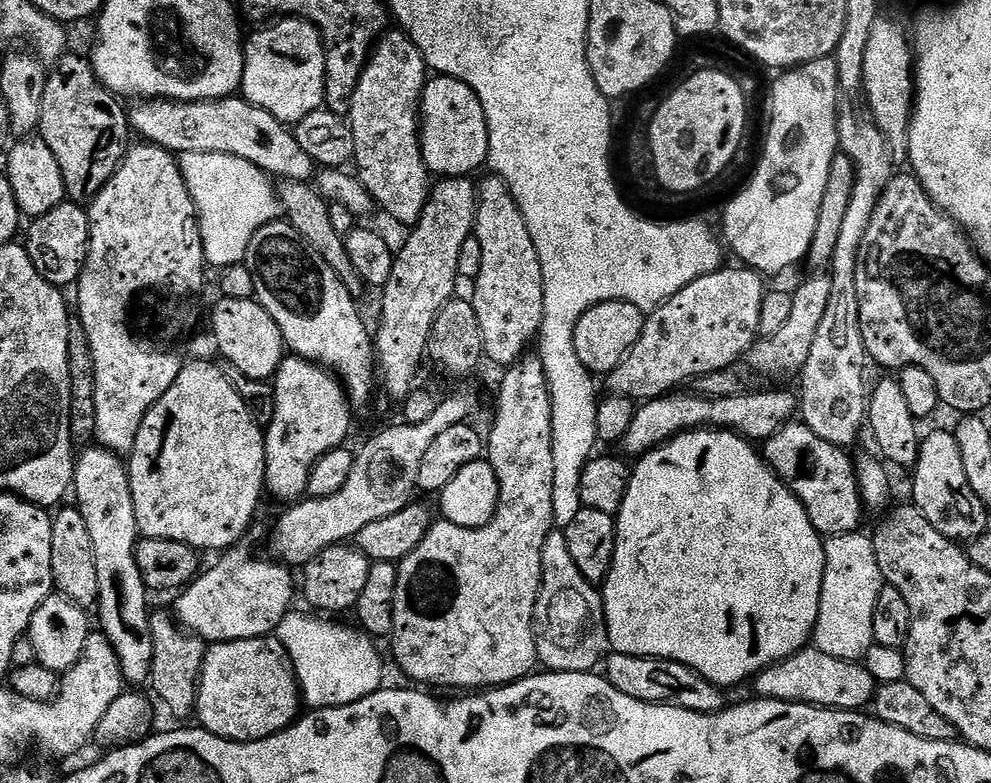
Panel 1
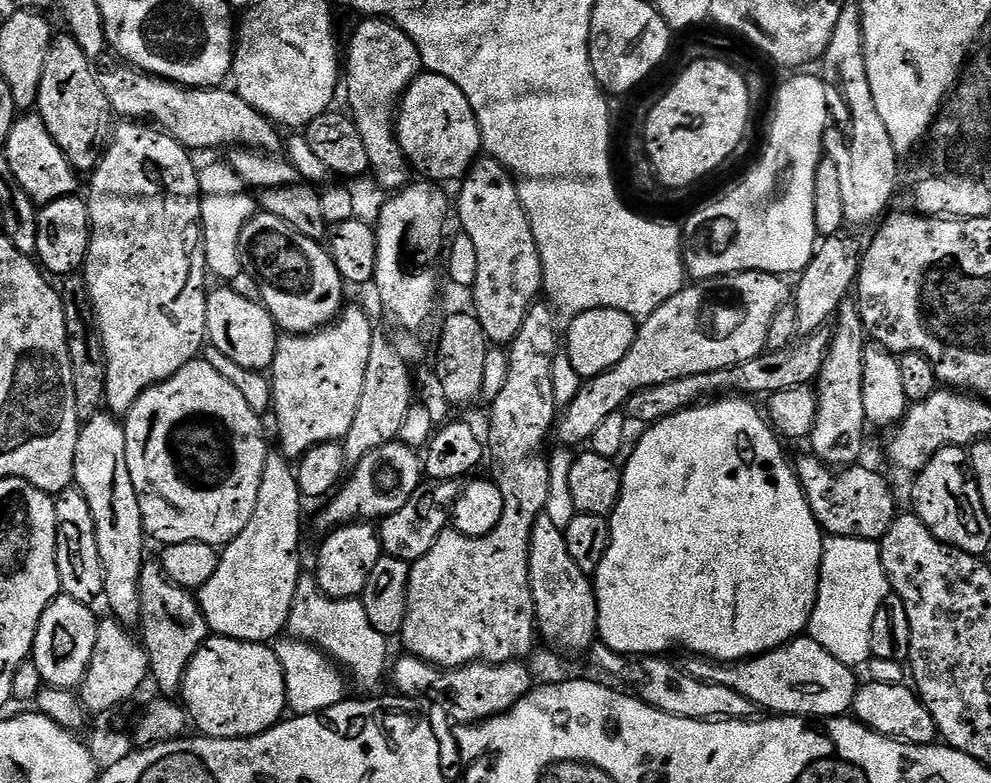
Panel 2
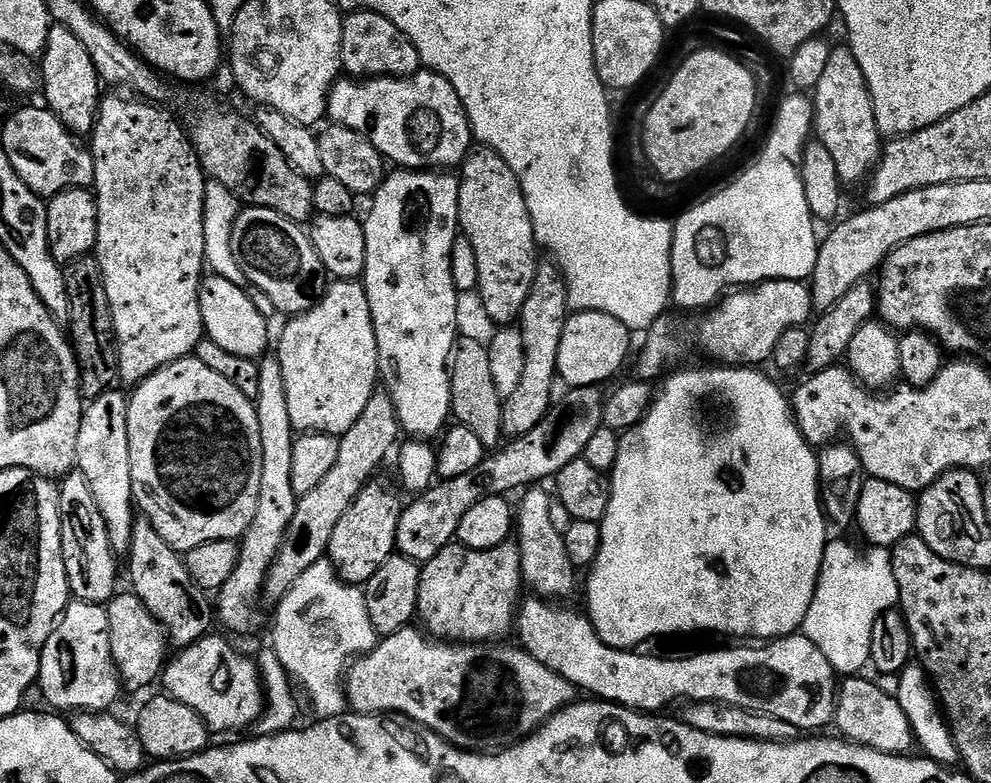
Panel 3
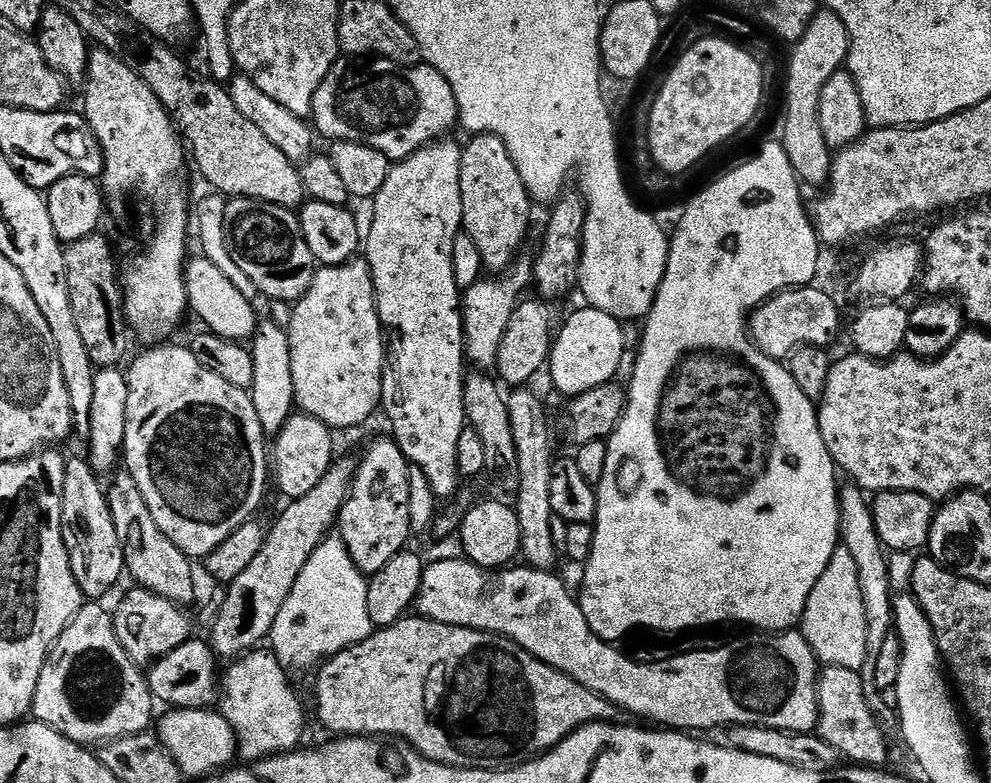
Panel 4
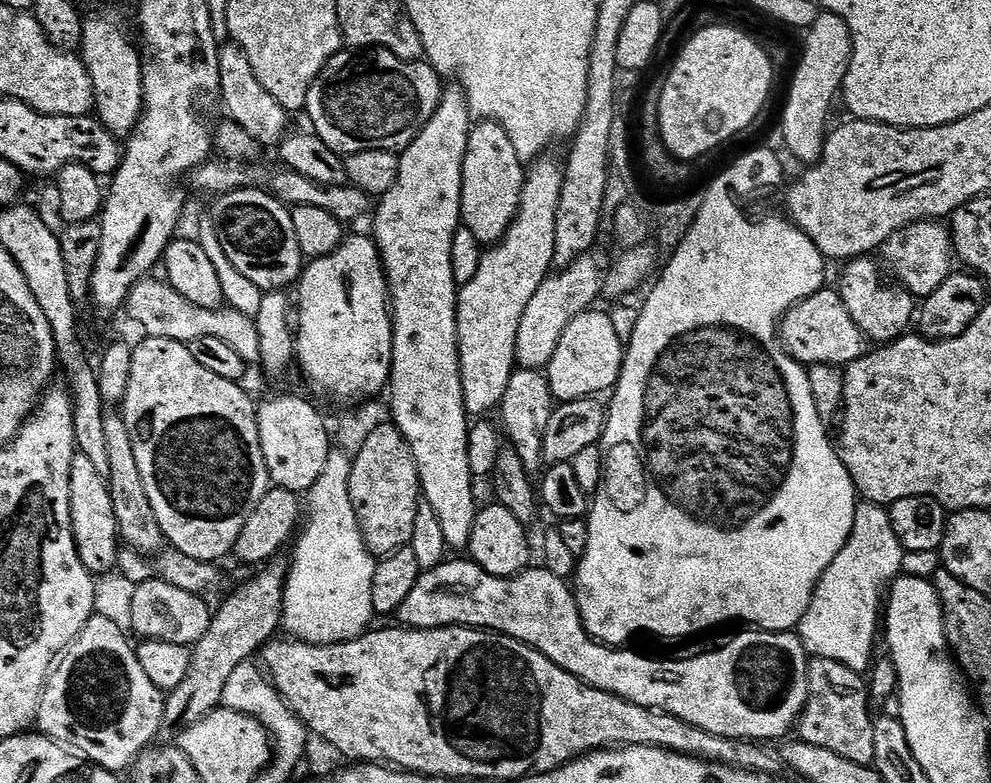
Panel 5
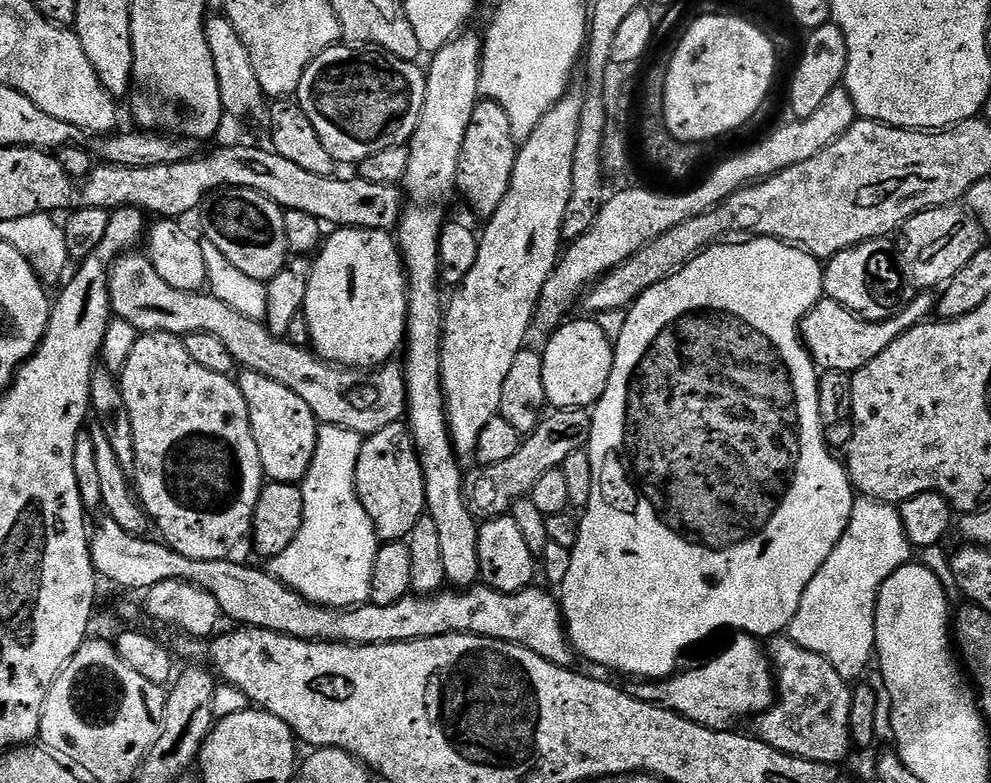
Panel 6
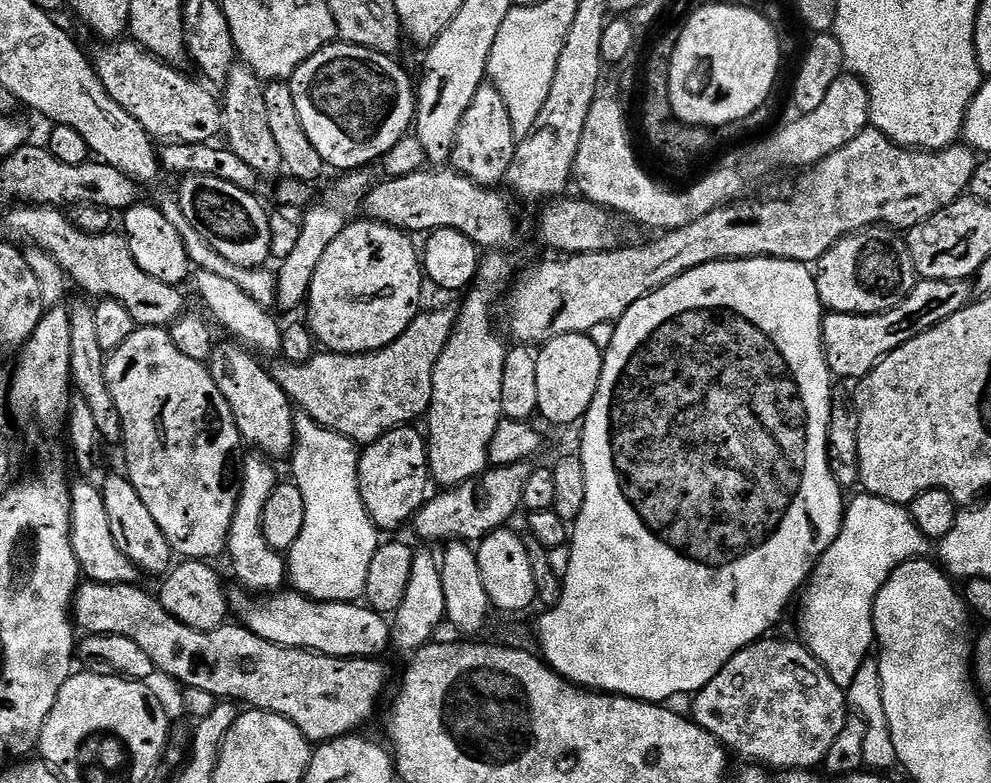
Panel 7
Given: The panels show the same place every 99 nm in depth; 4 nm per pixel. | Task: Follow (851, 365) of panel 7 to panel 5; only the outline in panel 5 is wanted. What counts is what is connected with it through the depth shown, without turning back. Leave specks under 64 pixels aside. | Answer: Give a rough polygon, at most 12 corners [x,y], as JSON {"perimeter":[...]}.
{"perimeter":[[825,286],[778,322],[799,364],[847,366],[866,338],[835,287]]}

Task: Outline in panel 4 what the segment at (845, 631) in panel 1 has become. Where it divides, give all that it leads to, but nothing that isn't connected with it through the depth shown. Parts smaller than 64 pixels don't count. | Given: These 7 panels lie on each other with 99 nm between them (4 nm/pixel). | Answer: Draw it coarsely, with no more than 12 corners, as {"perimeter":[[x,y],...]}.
{"perimeter":[[837,547],[802,631],[821,665],[867,662],[858,567]]}

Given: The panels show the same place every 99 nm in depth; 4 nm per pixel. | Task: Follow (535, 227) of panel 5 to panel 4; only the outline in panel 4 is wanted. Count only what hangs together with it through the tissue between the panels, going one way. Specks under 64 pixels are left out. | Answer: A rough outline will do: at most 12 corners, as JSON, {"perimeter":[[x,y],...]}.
{"perimeter":[[533,261],[463,293],[467,363],[495,369]]}

